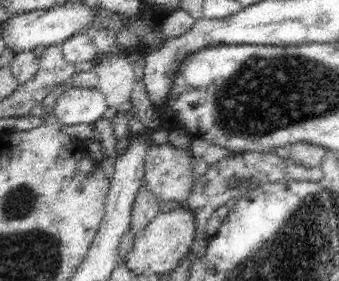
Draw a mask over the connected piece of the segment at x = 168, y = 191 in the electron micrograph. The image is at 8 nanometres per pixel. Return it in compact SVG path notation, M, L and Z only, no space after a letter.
M172 144L151 145L146 156L144 182L159 201L183 201L191 194L194 158Z

